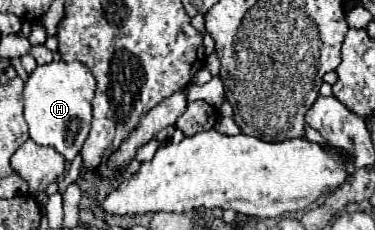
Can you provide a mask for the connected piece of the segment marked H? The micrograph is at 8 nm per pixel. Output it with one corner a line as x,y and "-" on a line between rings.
53,61
39,65
29,75
23,89
23,115
29,125
29,137
37,145
57,149
71,163
79,155
81,145
89,135
93,91
95,79
91,71
79,61

